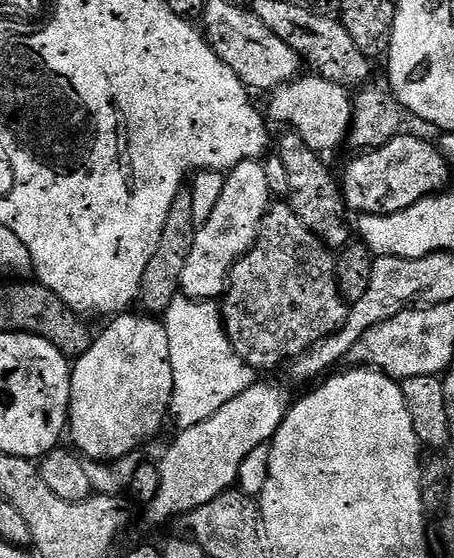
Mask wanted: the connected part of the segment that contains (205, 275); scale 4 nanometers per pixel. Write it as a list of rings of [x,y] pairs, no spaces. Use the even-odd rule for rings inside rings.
[[[243,162],[227,172],[222,197],[218,197],[218,205],[214,205],[210,221],[197,230],[190,257],[186,257],[186,265],[182,269],[180,289],[187,298],[216,301],[223,296],[233,265],[256,244],[272,198],[263,162]]]

